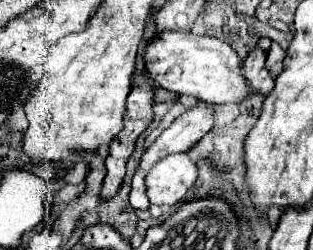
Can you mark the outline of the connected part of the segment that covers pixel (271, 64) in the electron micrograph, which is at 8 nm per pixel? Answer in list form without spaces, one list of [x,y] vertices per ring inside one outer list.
[[[271,44],[269,52],[267,52],[267,62],[265,62],[271,76],[275,76],[283,70],[283,56],[285,56],[285,50],[279,44]]]

